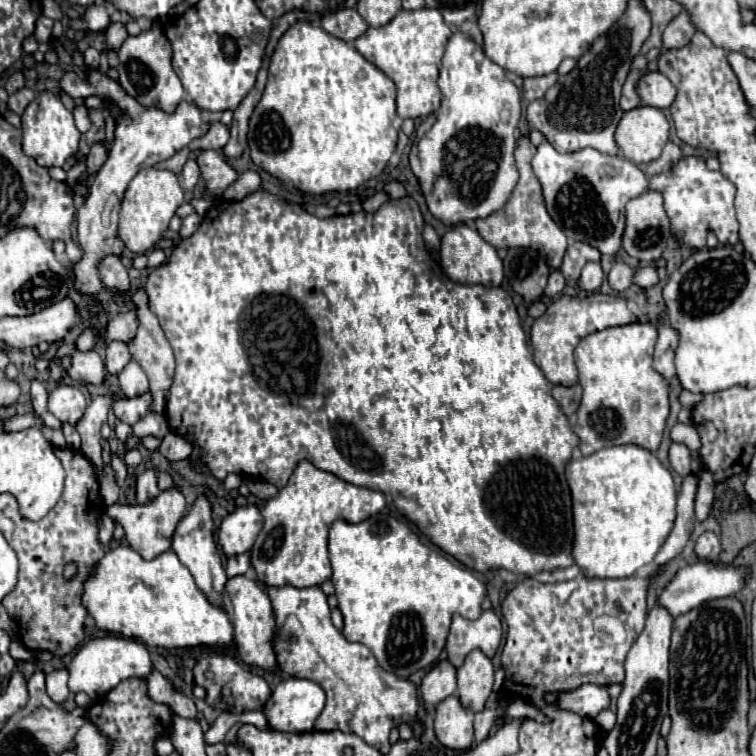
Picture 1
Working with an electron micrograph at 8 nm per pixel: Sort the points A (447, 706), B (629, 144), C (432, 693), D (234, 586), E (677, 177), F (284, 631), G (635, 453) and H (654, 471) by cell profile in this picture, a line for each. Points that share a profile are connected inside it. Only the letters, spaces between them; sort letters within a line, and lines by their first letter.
A
B
C
D
E
F
G H

